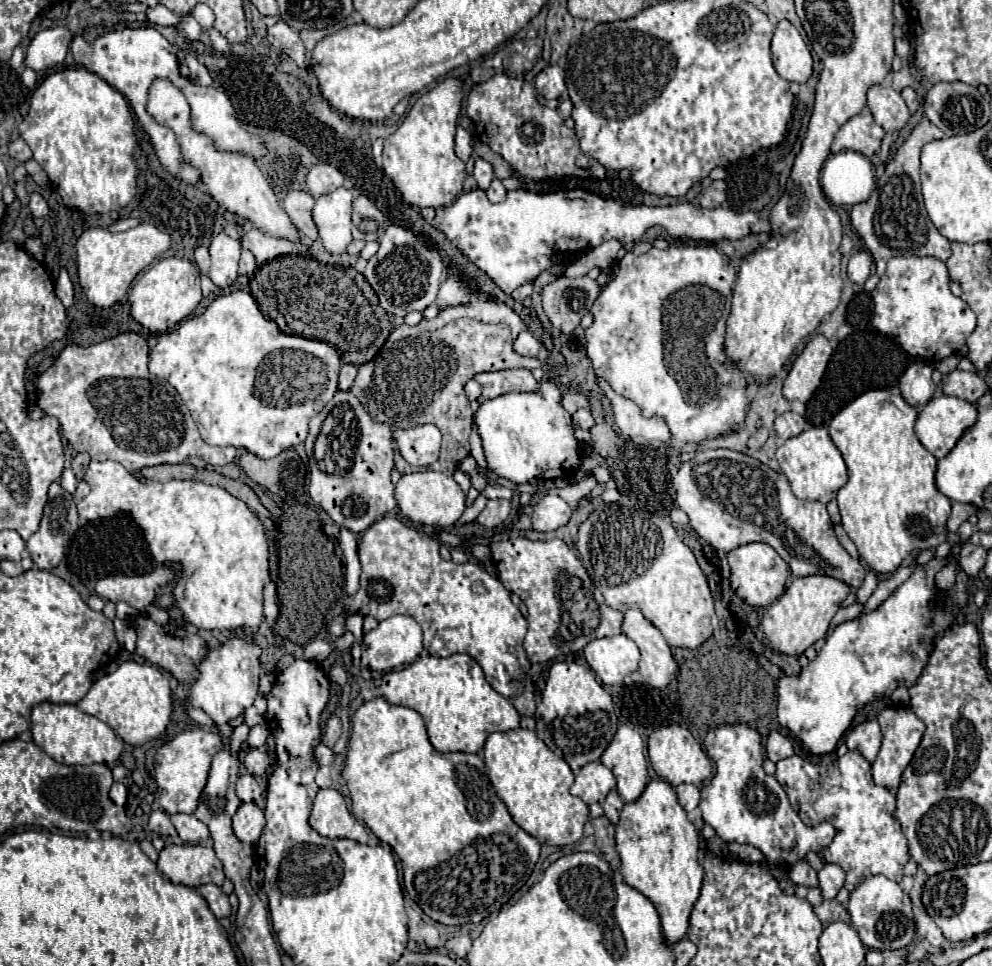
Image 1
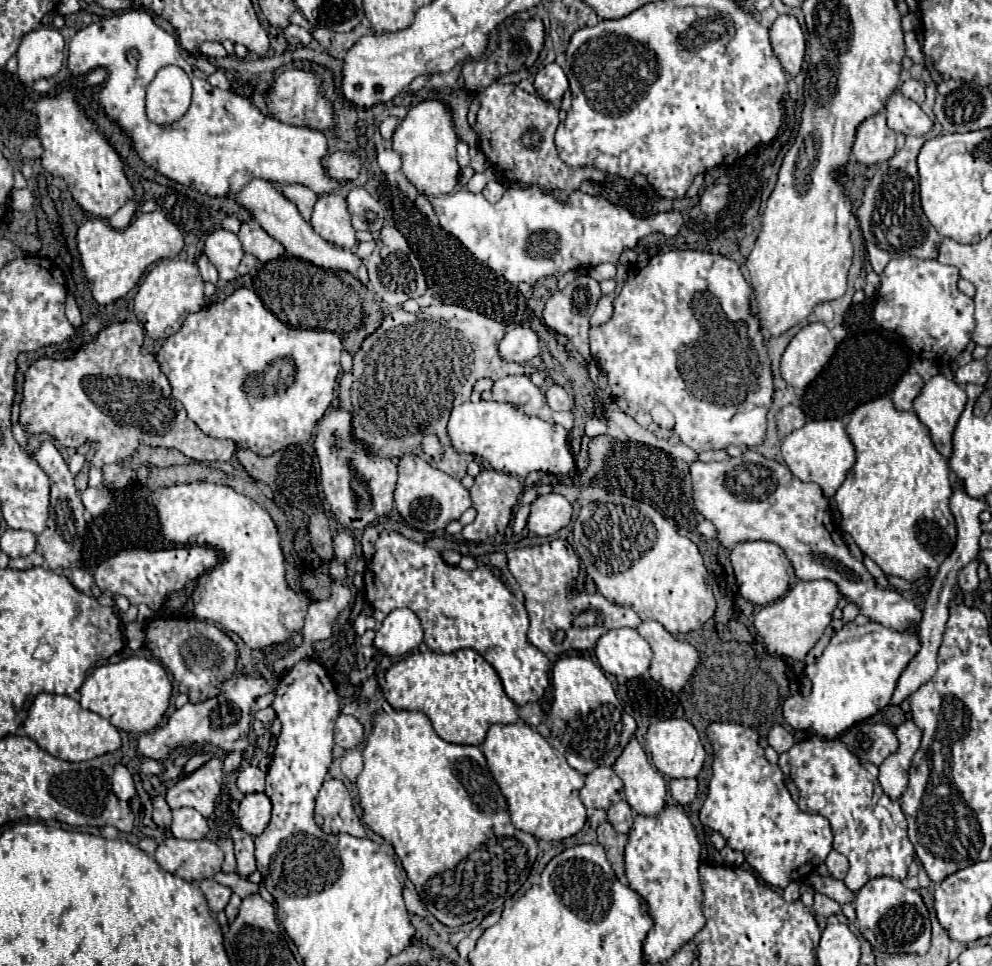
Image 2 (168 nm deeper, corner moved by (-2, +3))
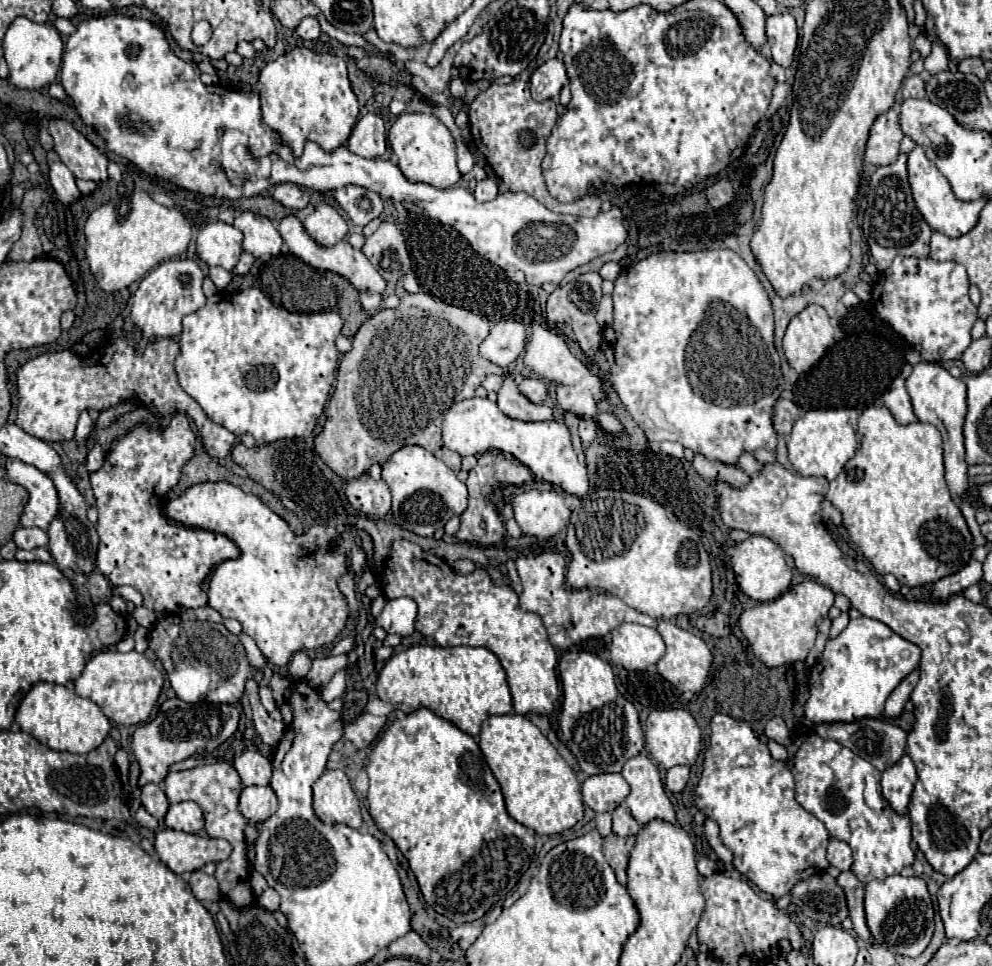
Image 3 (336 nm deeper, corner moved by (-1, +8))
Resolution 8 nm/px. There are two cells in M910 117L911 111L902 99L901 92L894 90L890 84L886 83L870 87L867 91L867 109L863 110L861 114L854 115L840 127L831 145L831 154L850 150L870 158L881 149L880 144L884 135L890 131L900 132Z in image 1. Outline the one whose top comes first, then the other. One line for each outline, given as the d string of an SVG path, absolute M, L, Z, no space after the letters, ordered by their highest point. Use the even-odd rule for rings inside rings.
M886 83L870 87L867 91L867 109L886 132L900 132L911 117L901 92Z
M865 109L840 127L831 145L831 154L850 150L870 158L881 149L880 144L886 133L886 130L874 121L872 112Z

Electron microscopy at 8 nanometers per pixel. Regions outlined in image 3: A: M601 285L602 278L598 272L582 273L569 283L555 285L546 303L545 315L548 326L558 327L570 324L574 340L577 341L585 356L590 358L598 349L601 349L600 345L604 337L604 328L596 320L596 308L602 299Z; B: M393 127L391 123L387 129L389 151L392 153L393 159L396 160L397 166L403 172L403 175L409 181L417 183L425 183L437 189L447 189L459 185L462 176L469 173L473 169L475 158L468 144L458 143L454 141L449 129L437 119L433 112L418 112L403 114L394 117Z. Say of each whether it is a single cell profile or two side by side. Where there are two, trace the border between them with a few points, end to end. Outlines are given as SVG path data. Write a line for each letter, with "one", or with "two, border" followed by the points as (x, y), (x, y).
A: one
B: two, border (456, 144), (455, 161), (461, 176)

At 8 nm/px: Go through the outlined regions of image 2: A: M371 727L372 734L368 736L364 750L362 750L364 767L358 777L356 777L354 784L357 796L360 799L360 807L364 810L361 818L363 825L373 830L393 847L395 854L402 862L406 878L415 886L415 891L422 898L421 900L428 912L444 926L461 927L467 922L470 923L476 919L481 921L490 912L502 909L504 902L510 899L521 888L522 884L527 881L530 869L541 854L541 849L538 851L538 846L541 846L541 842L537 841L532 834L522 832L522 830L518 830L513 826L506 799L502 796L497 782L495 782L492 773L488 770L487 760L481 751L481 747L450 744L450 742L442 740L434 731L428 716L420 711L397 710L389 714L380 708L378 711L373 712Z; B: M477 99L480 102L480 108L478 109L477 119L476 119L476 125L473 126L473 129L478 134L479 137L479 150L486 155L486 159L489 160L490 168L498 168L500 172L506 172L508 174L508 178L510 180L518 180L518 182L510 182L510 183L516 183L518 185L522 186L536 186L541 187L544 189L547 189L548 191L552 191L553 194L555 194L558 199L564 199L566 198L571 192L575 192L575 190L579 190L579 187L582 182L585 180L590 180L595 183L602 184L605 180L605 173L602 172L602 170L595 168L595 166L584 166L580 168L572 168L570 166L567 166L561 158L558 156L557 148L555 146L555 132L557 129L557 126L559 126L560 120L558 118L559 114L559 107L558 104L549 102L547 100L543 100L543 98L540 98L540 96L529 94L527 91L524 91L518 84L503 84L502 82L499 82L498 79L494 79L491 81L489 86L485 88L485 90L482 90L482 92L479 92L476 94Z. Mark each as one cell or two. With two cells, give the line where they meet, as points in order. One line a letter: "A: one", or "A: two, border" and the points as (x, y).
A: one
B: one

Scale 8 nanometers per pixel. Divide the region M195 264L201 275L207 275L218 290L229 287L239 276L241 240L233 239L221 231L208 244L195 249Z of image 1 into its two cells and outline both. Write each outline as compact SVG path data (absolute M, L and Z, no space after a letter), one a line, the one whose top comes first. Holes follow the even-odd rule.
M221 231L208 244L211 266L207 277L217 285L218 290L229 287L239 276L239 262L241 258L241 240L233 239Z
M202 244L201 247L195 249L195 264L200 270L201 275L207 275L211 266L211 258L209 255L209 246Z

